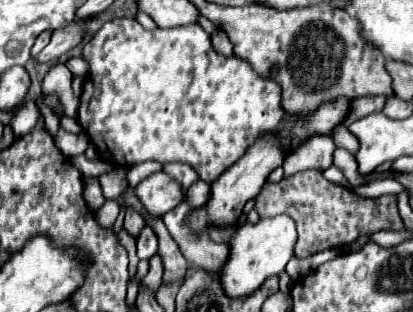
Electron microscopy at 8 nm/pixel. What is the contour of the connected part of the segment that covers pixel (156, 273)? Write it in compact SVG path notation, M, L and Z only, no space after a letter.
M158 255L154 259L150 259L150 271L140 281L140 285L144 285L146 289L152 289L152 291L158 291L158 287L162 285L162 261Z

